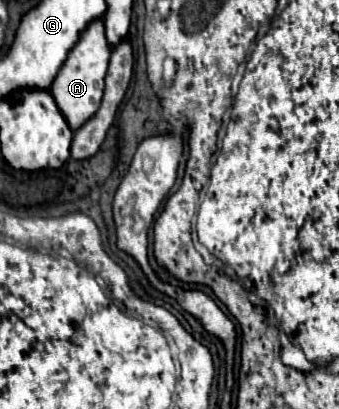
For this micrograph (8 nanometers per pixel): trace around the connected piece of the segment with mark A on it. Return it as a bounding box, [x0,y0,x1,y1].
[49,18,111,130]

